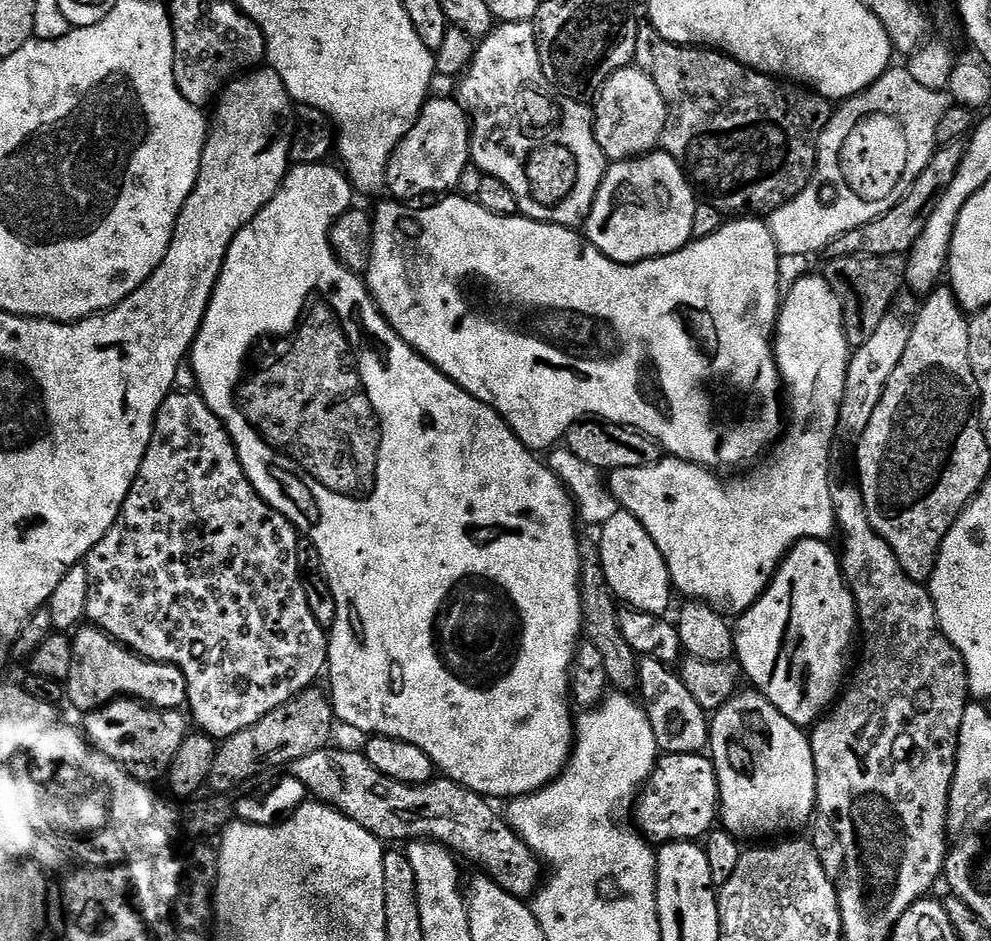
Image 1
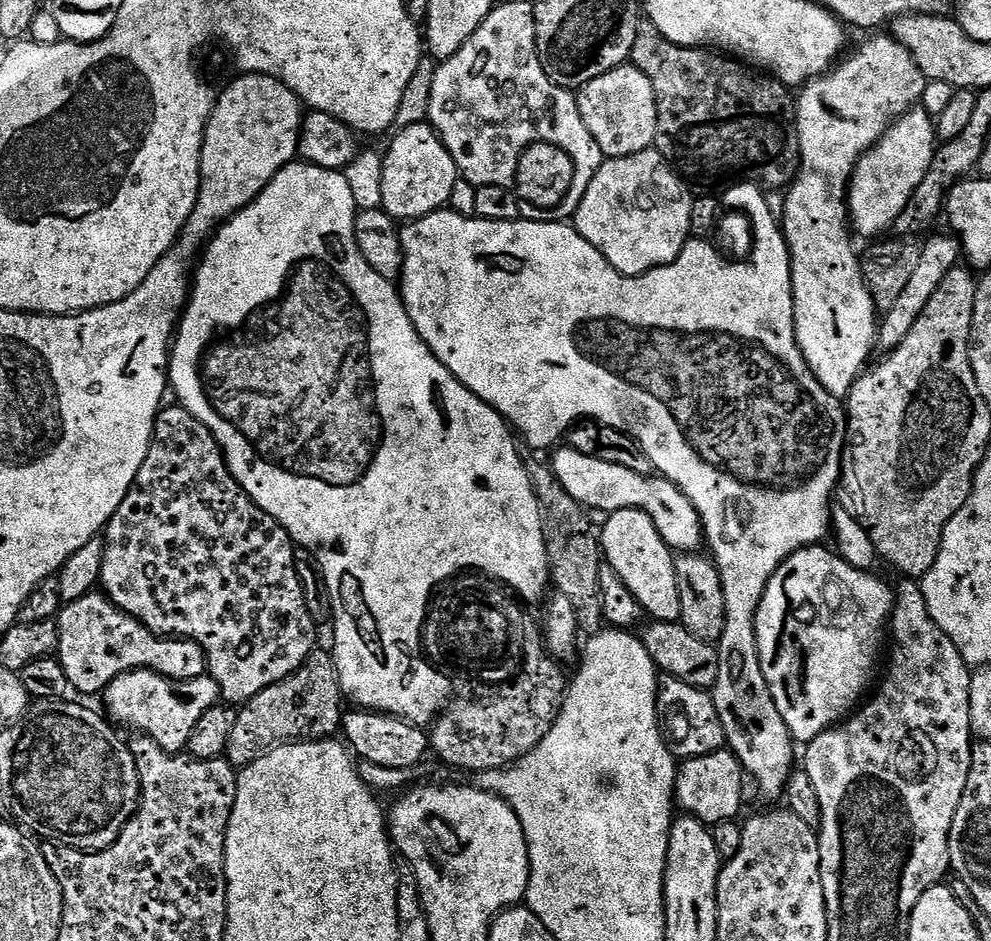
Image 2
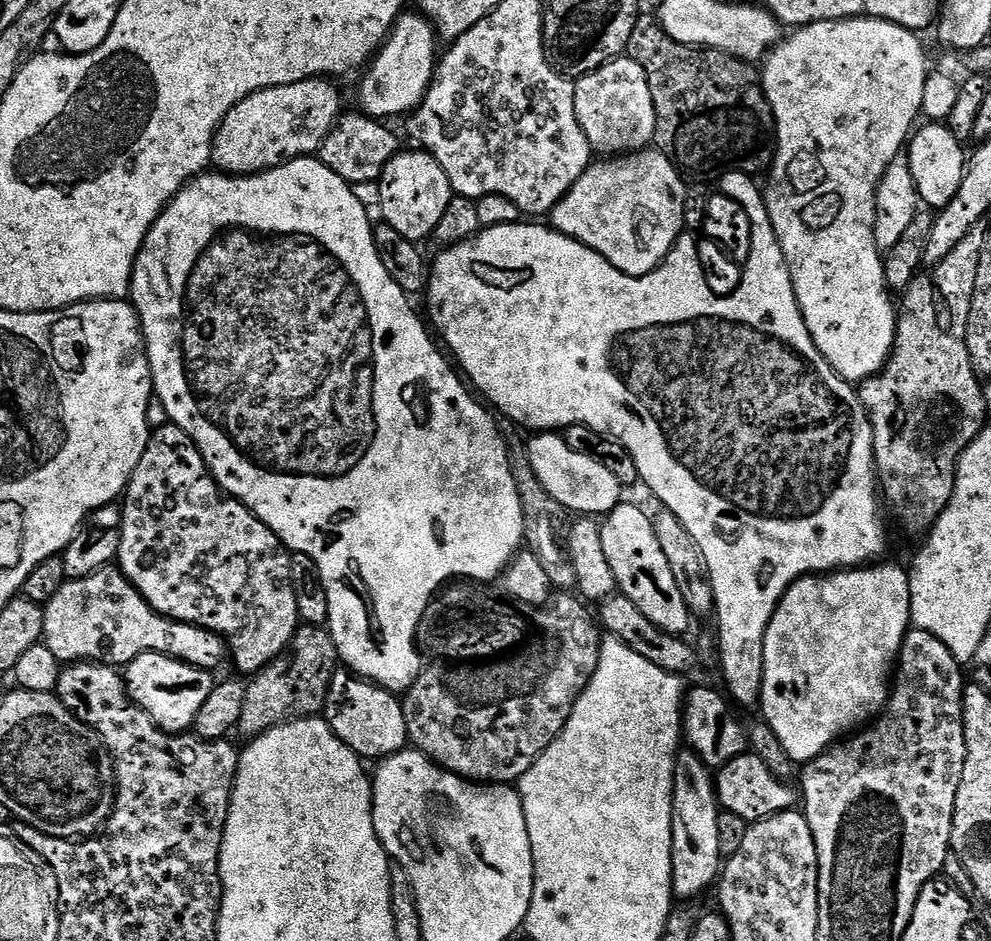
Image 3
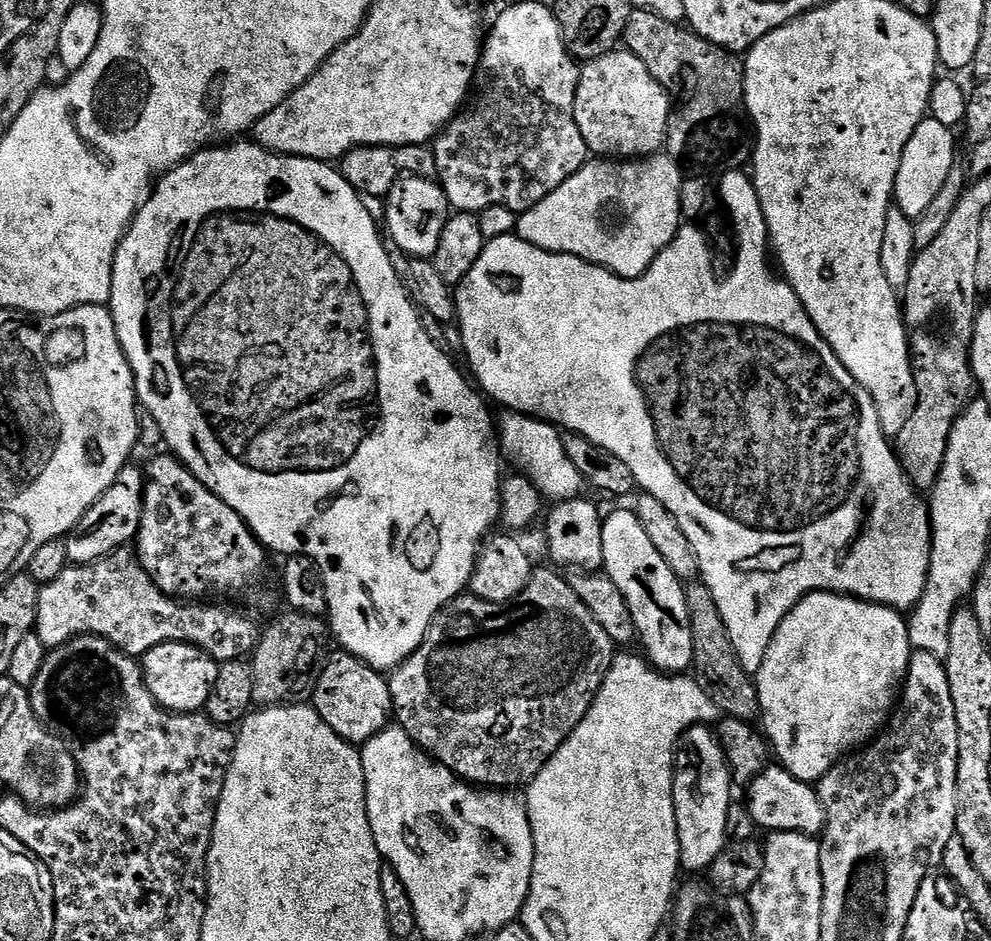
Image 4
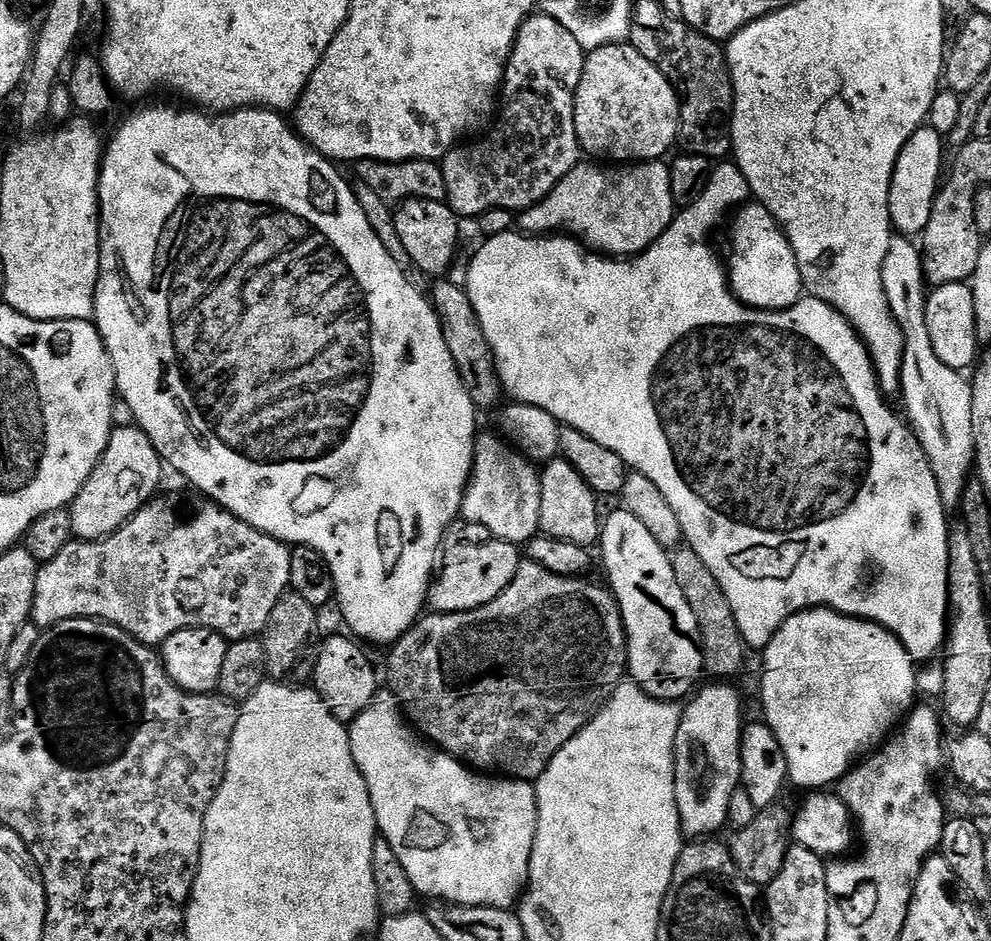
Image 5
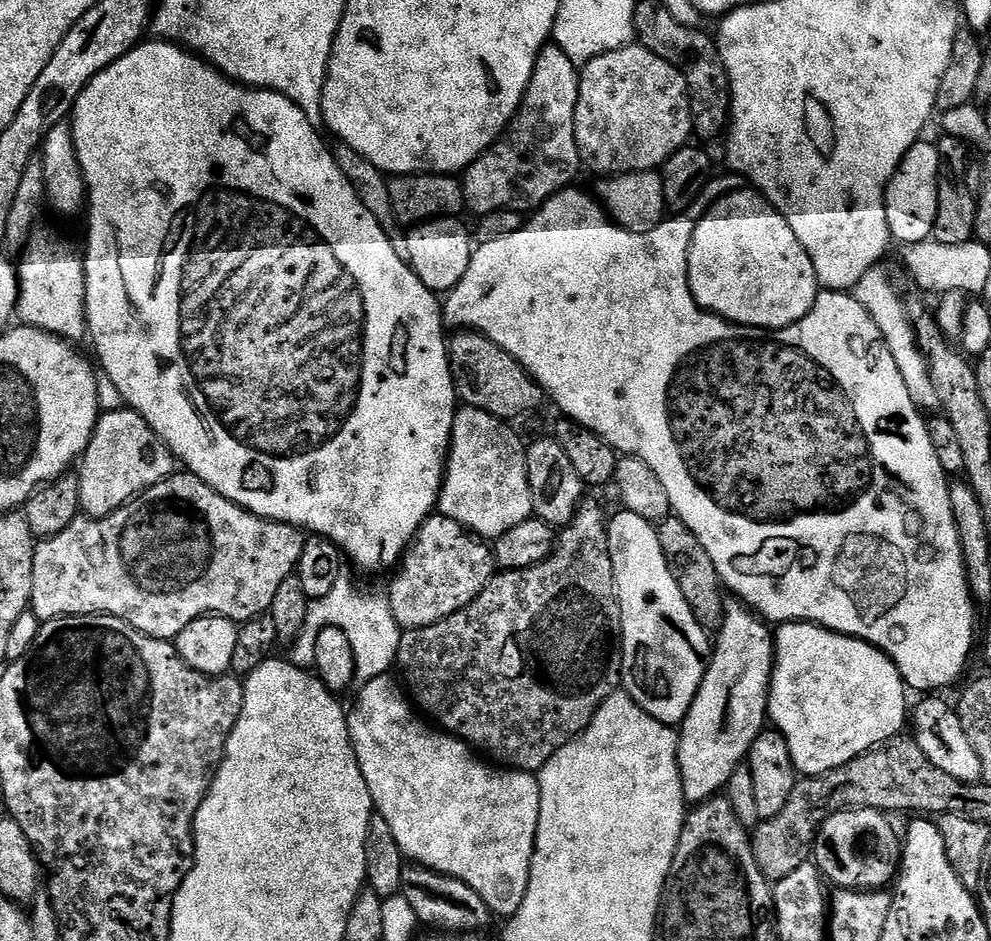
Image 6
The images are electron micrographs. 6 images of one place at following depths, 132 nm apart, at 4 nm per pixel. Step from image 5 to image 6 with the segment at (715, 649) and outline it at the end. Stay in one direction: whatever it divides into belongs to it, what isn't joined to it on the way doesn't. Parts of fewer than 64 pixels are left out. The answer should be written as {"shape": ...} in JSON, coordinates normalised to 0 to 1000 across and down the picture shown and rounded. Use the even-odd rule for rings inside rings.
{"shape":[[[681,548],[667,554],[662,562],[665,567],[665,579],[668,580],[668,587],[672,589],[676,608],[680,610],[693,643],[696,644],[696,648],[700,649],[700,655],[711,671],[724,671],[728,661],[731,660],[733,640],[729,635],[731,629],[727,620],[727,611],[724,610],[716,589],[712,588],[712,582],[701,571],[700,565]]]}

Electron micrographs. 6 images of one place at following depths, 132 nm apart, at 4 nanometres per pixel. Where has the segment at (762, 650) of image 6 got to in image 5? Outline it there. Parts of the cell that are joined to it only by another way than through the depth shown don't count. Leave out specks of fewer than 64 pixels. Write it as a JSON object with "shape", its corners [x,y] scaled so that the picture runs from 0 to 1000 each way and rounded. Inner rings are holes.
{"shape":[[[738,726],[714,728],[689,749],[682,785],[682,855],[687,885],[694,891],[721,889],[726,885],[723,883],[734,877],[737,844],[748,836],[747,782],[753,762],[747,756],[751,748],[746,733],[738,731]]]}

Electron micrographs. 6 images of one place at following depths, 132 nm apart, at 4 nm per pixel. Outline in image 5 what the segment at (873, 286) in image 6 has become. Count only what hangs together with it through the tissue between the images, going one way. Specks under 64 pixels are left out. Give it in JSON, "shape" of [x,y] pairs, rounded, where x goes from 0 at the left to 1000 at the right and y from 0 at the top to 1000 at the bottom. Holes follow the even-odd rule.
{"shape":[[[911,249],[901,250],[898,266],[894,266],[894,278],[890,278],[890,319],[906,342],[912,361],[908,411],[912,414],[920,412],[920,417],[911,418],[915,450],[924,460],[924,468],[942,499],[954,541],[965,542],[983,497],[981,409],[972,394],[959,392],[942,376],[934,351],[932,273],[929,265],[920,259],[923,258]]]}

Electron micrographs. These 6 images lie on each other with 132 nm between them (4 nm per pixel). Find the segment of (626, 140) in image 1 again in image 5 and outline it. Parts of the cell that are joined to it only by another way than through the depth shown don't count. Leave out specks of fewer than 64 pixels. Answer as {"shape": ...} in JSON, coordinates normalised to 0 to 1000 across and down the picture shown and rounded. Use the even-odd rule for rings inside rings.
{"shape":[[[637,46],[613,47],[592,56],[589,62],[587,83],[583,87],[579,108],[579,134],[583,151],[594,167],[605,172],[621,172],[633,176],[639,172],[662,172],[683,152],[686,142],[686,104],[678,88]]]}

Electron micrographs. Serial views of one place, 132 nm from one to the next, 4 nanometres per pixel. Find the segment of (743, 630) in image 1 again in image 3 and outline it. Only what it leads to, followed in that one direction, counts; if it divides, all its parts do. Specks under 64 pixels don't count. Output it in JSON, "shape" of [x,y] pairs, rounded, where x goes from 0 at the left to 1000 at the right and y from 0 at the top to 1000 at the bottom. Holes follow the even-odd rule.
{"shape":[[[888,597],[883,601],[868,601],[863,606],[845,606],[839,610],[808,612],[793,627],[793,631],[777,657],[777,665],[771,675],[771,724],[767,734],[766,751],[771,752],[769,765],[779,774],[792,795],[793,801],[804,813],[810,814],[815,809],[826,806],[849,784],[855,783],[861,776],[867,775],[869,772],[875,770],[881,763],[887,762],[892,756],[893,748],[896,747],[898,728],[902,723],[902,711],[906,705],[908,688],[913,674],[918,670],[920,649],[918,648],[917,609],[913,605],[911,608],[904,599],[892,598]]]}

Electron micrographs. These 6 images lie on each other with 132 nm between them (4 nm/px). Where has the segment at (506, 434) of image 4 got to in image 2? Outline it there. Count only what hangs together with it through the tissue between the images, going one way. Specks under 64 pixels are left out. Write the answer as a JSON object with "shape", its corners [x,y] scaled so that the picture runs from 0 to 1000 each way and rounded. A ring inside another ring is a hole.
{"shape":[[[572,474],[565,478],[557,489],[557,502],[562,510],[560,513],[582,537],[590,541],[602,540],[608,546],[617,546],[629,540],[642,540],[658,552],[675,582],[691,588],[707,581],[706,548],[696,529],[692,529],[692,525],[688,525],[682,514],[677,514],[665,504],[649,506],[640,499],[632,499],[632,495],[620,495],[620,491],[607,491],[598,485],[588,485],[583,482],[583,478]]]}

